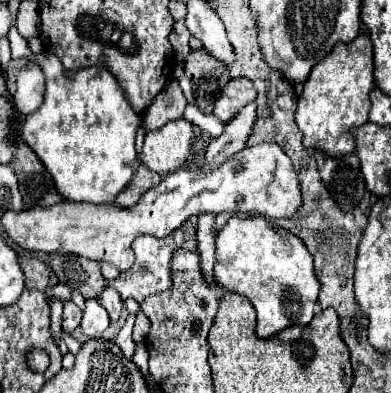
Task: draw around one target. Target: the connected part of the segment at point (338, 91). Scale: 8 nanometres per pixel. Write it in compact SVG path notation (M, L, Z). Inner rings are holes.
M359 35L351 43L337 43L333 51L313 67L299 97L295 123L303 133L307 149L323 151L327 157L341 157L355 151L351 135L361 123L367 123L369 93L373 83L373 45L367 35Z

